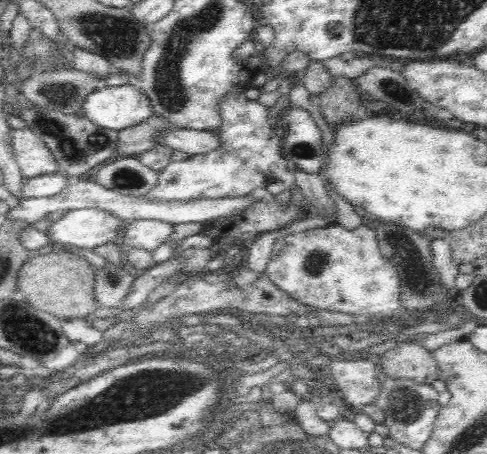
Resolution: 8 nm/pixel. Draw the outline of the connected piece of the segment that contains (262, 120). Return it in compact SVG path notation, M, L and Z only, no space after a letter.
M238 91L224 93L218 97L218 114L221 121L221 146L214 151L190 156L182 161L173 161L156 181L150 191L144 193L146 200L171 202L171 201L196 201L197 199L218 199L222 197L234 197L236 195L248 195L256 187L264 187L273 196L290 190L295 185L295 175L287 169L287 161L280 156L279 147L281 135L273 126L273 121L268 118L267 107L256 102L250 92Z

